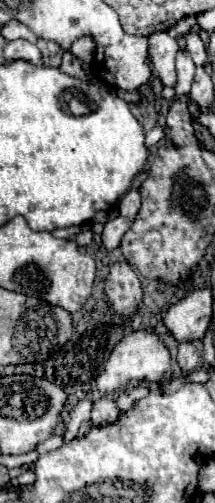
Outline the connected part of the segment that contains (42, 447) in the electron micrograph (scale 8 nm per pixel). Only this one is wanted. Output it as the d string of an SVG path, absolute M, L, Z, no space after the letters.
M53 435L36 447L39 454L54 451L64 445L64 439L61 435Z

